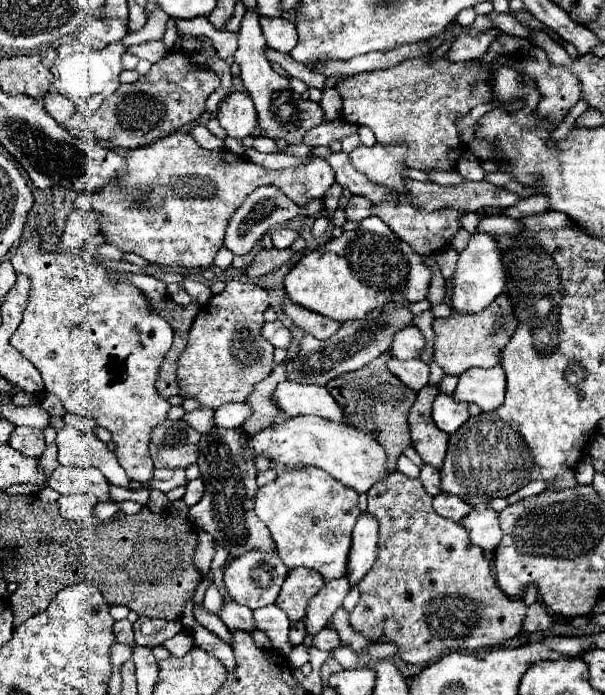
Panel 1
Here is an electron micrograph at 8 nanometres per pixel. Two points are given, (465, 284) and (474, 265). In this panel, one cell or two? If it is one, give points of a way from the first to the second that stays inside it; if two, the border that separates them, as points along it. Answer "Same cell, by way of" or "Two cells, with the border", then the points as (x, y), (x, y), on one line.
Same cell, by way of (460, 283)

